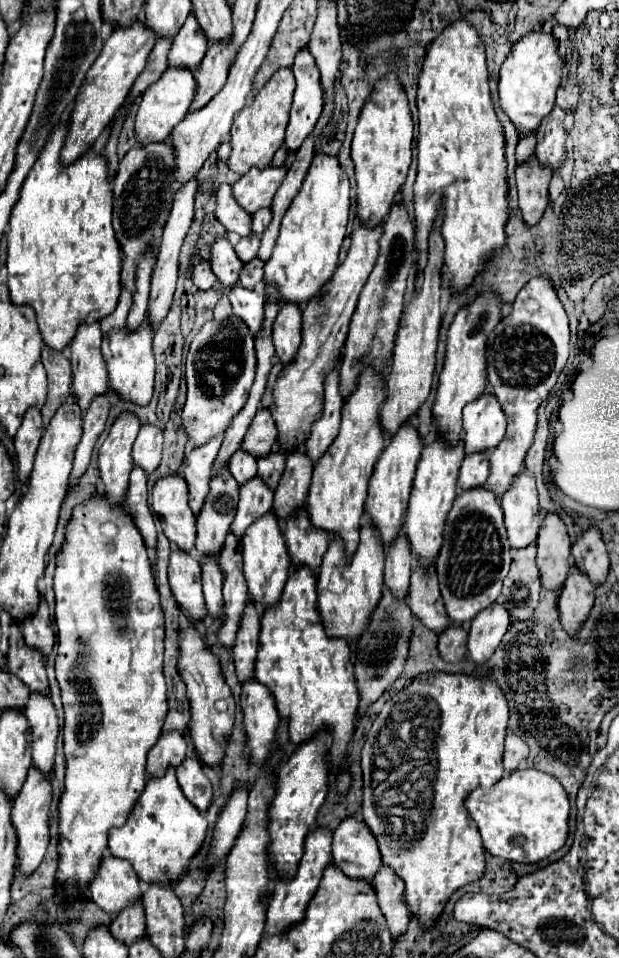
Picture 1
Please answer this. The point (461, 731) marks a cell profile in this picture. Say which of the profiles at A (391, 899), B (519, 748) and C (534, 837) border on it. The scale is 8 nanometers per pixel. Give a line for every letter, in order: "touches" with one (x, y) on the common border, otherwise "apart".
A: touches (399, 877)
B: touches (502, 754)
C: touches (469, 814)

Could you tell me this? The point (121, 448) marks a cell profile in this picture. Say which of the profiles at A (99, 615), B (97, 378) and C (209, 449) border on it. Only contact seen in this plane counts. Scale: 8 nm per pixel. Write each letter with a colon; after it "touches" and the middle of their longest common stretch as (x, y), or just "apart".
A: touches (110, 499)
B: apart
C: apart

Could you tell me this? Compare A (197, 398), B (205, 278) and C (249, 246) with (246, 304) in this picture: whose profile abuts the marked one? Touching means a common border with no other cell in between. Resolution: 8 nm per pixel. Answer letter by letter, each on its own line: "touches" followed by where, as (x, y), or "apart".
A: touches (244, 325)
B: apart
C: apart

